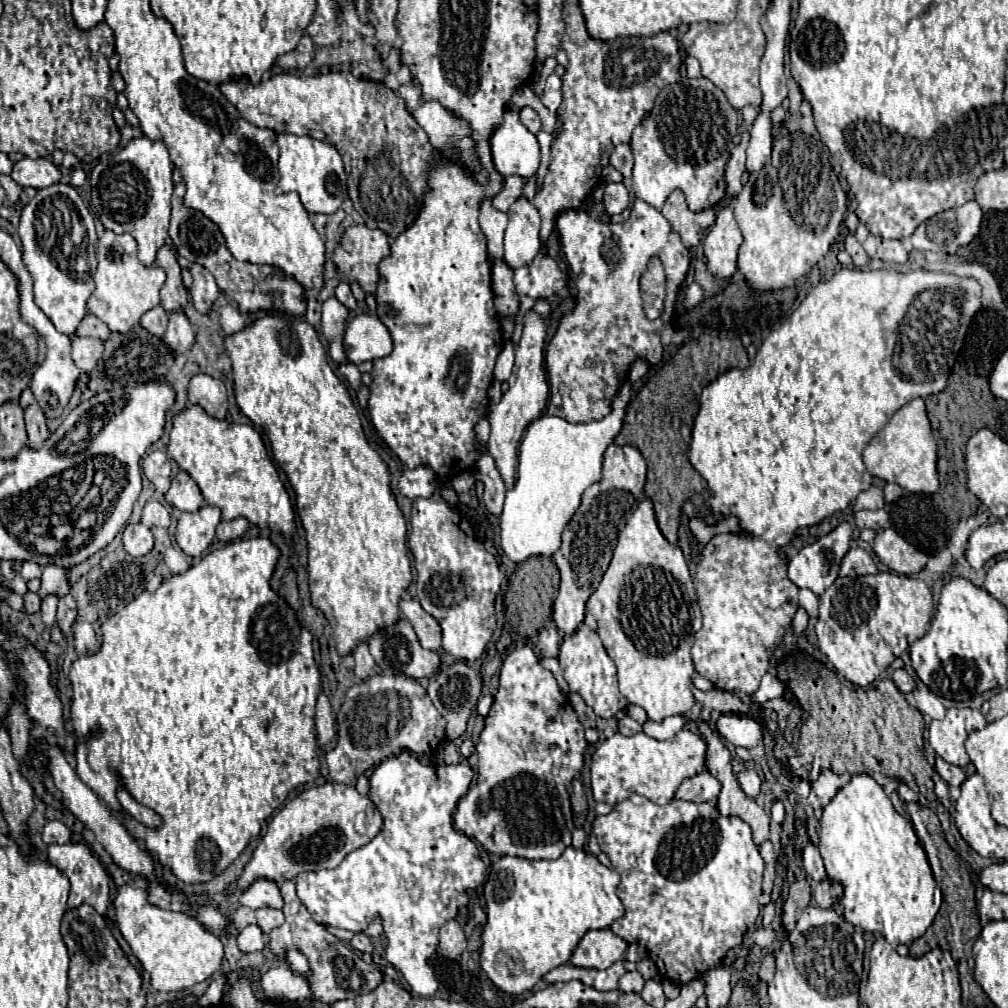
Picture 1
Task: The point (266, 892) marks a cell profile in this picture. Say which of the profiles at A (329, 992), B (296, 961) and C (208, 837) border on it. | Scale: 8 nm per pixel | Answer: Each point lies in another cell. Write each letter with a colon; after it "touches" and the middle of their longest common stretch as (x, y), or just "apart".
A: touches (281, 896)
B: apart
C: apart

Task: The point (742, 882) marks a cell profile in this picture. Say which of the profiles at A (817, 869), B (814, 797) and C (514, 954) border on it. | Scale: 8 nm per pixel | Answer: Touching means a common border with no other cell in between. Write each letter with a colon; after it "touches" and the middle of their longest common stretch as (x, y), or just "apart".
A: apart
B: apart
C: touches (618, 896)

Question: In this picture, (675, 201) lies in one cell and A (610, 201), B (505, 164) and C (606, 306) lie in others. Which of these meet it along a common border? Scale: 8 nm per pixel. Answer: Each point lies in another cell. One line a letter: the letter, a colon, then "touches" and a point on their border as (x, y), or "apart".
A: apart
B: apart
C: touches (674, 231)

